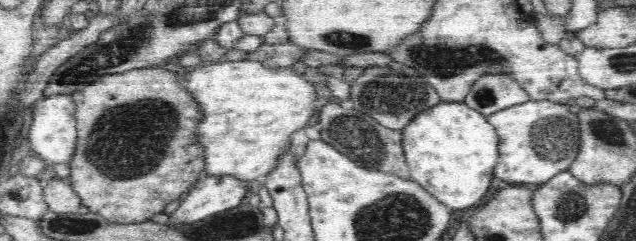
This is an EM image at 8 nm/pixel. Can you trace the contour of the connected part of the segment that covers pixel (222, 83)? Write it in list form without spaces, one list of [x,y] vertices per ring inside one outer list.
[[[249,59],[242,61],[219,61],[204,63],[201,66],[191,68],[191,71],[183,71],[180,74],[183,87],[197,102],[201,102],[205,120],[199,126],[201,142],[205,148],[205,162],[203,174],[213,176],[233,175],[238,179],[252,181],[263,179],[275,168],[277,158],[285,154],[291,146],[291,136],[306,128],[308,125],[316,125],[320,101],[317,100],[315,87],[303,75],[290,67],[267,68],[262,62]]]

